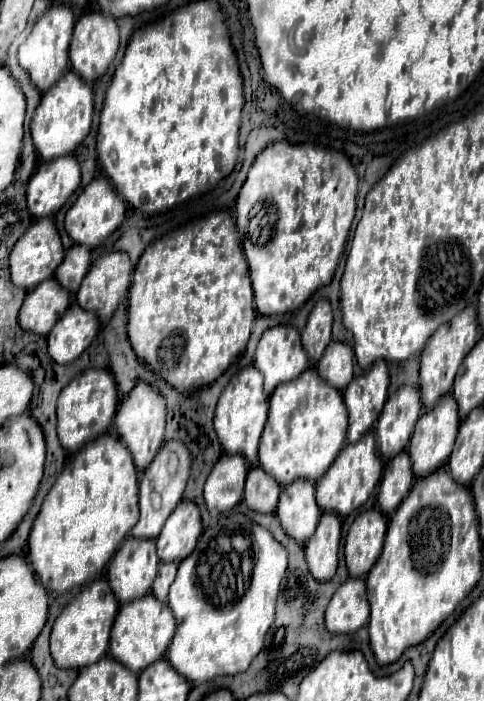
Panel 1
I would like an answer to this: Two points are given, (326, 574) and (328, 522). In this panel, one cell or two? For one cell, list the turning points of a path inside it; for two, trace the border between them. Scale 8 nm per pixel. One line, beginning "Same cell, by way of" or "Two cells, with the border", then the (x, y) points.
Same cell, by way of (323, 543)

